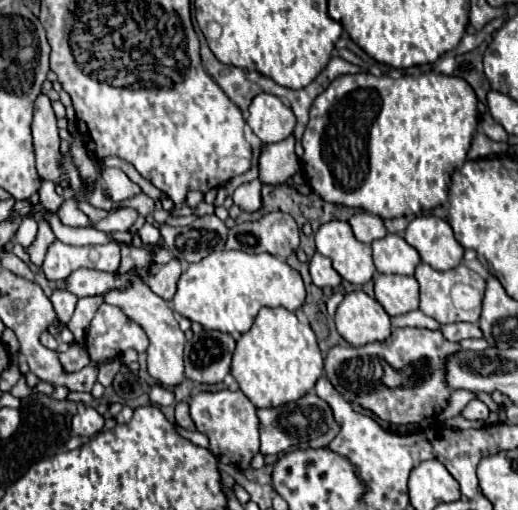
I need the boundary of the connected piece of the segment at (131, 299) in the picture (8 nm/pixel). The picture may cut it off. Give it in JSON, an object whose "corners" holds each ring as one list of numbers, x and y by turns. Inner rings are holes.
{"corners":[[131,275,129,287,127,289,113,289,111,293,105,295,105,303,119,307,129,319,139,323,143,331,149,337,149,347,147,347,147,371,149,375,159,381,163,387,175,387,181,385,185,375,183,375,183,349,185,349,185,335,179,329,179,323,173,317,173,311,167,307,165,299,159,295,151,293,147,283,139,275]]}

